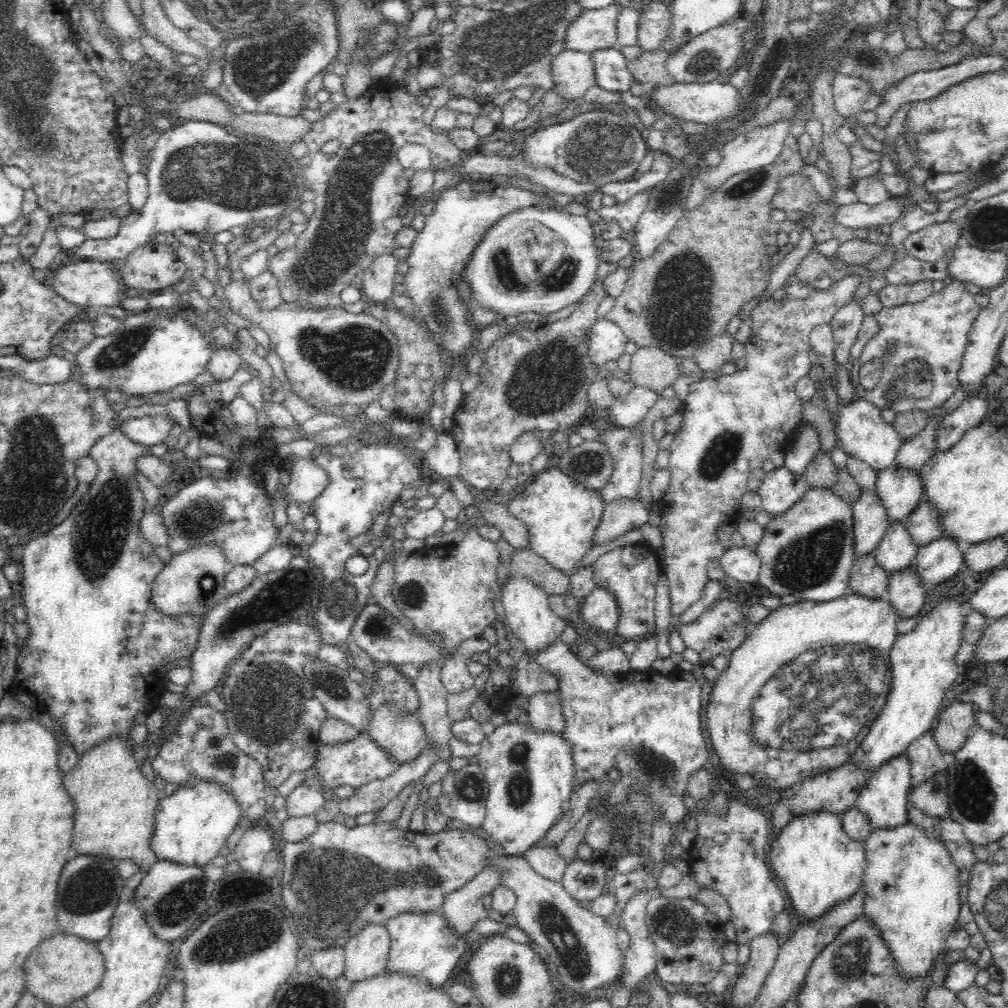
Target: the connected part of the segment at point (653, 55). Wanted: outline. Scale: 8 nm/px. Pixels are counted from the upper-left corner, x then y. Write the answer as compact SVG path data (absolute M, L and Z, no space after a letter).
M662 49L644 51L637 59L627 61L634 80L647 86L657 86L667 74L667 60L671 55Z

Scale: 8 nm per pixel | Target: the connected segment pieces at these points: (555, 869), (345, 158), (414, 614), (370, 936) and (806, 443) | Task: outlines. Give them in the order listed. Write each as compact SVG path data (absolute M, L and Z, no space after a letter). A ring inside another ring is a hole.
M543 839L532 844L521 856L540 876L556 882L561 882L565 868L570 862L559 853L556 844L548 844L543 842Z
M389 76L388 80L372 81L358 96L346 98L346 101L335 103L334 109L323 114L319 120L310 122L310 130L303 137L303 141L308 145L308 153L294 162L297 164L304 189L316 193L313 200L316 210L296 244L269 257L267 266L278 280L284 303L298 303L304 308L314 310L338 307L360 314L368 303L364 293L354 304L344 303L341 293L346 287L356 287L362 291L365 272L376 256L393 252L397 248L395 234L385 229L384 221L399 215L409 198L410 182L404 173L405 169L397 160L398 150L406 144L425 145L432 154L434 169L454 168L463 160L464 152L452 143L447 131L426 126L422 115L430 105L422 105L418 97L408 91L404 84L393 81ZM329 140L339 140L342 146L336 154L324 155L321 153L322 146Z
M477 526L470 527L461 542L448 552L446 558L434 556L436 566L426 564L430 556L415 552L401 554L394 563L394 584L392 596L396 606L405 618L408 618L416 631L428 635L440 633L444 639L442 651L447 658L458 646L476 636L482 636L484 630L496 620L494 599L499 596L498 585L498 549L496 543L480 536Z
M368 922L348 940L343 974L351 982L386 971L391 938L384 924Z
M804 423L802 432L798 434L792 448L784 453L783 466L794 475L804 476L806 467L811 463L816 450L821 448L818 433L808 423Z

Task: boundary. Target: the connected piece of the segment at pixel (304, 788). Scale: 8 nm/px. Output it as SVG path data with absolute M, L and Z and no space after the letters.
M299 778L299 783L285 798L287 816L308 816L308 814L315 814L315 812L318 812L324 806L326 798L327 795L323 789L307 785L306 781Z

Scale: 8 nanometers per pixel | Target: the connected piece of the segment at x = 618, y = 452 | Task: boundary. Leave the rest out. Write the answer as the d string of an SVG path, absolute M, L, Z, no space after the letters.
M642 422L624 429L608 430L608 432L604 432L604 434L586 425L576 426L574 428L584 440L598 440L600 443L606 445L611 454L613 473L610 477L610 482L599 490L605 504L620 497L634 498L636 494L638 494L638 488L640 488L640 480L642 478L642 448L644 445L643 428L641 424Z

